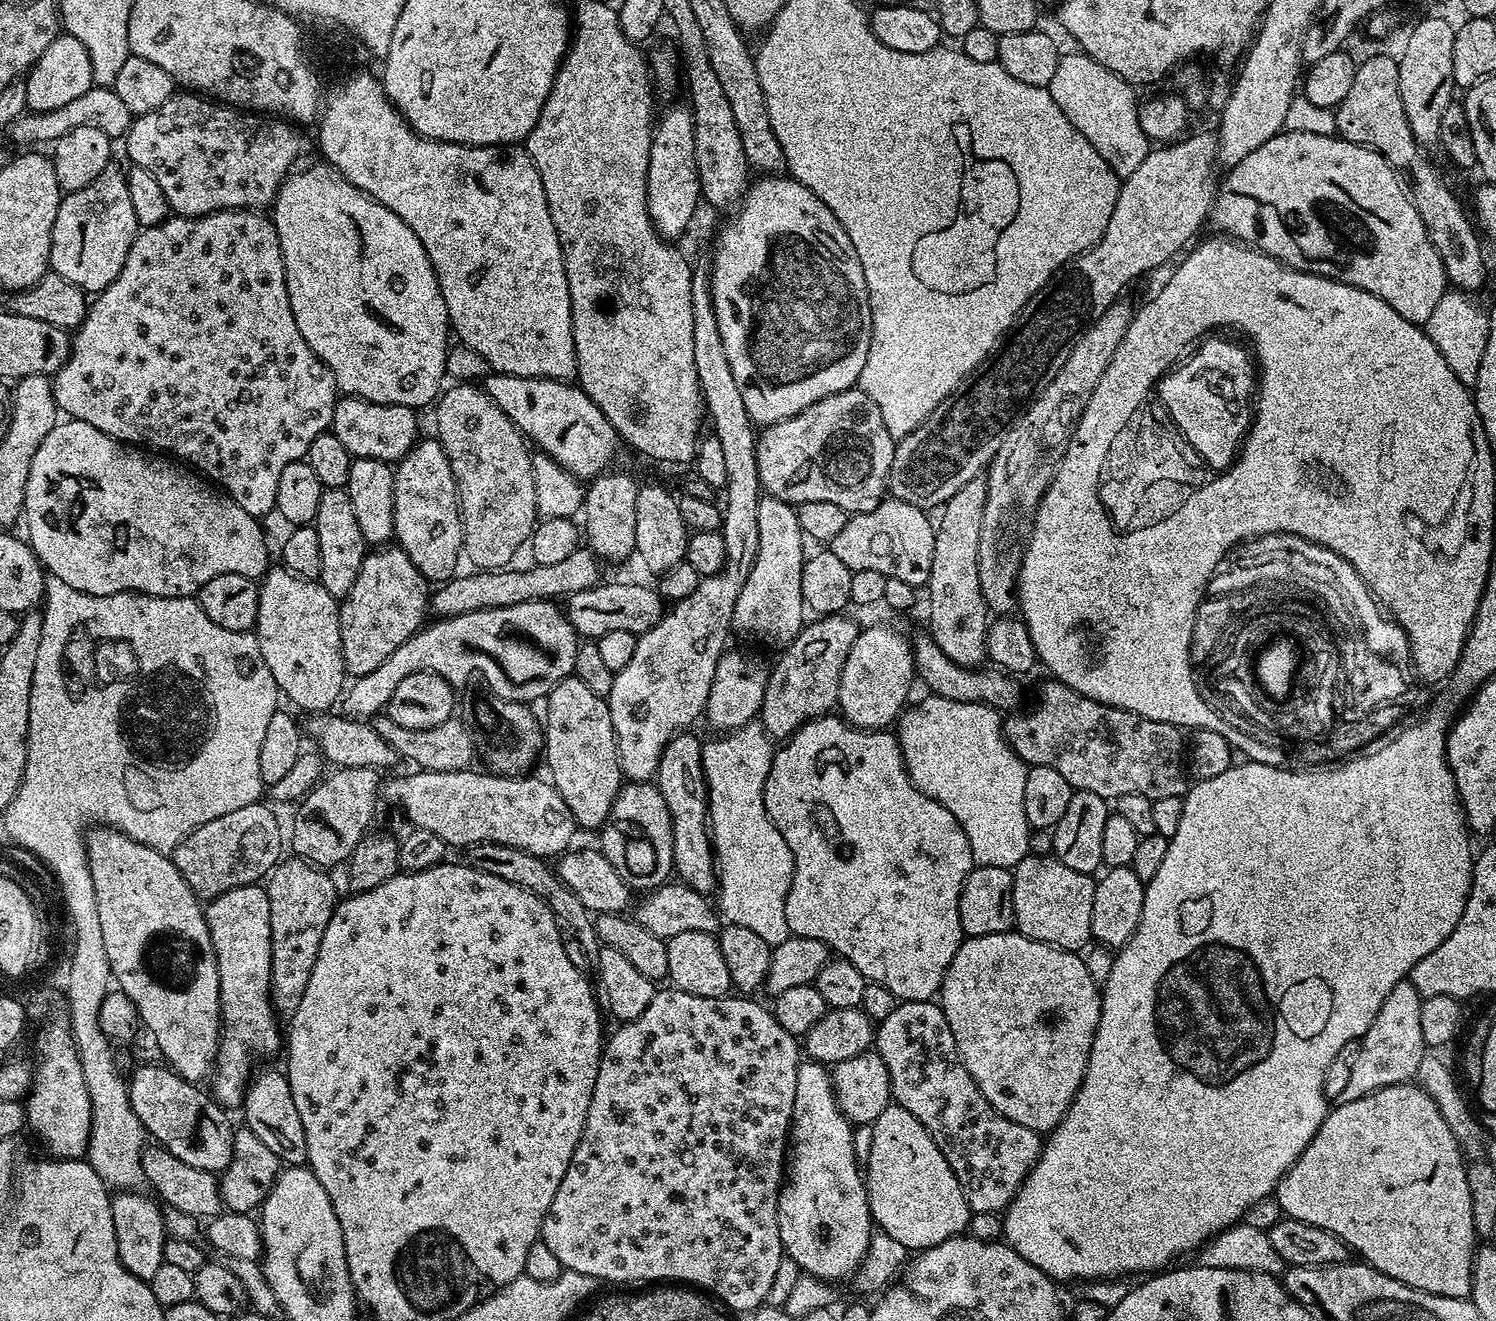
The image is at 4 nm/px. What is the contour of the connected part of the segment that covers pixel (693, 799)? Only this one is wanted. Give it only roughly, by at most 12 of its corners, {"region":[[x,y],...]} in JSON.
{"region":[[685,730],[656,771],[672,819],[674,872],[718,884],[702,740]]}

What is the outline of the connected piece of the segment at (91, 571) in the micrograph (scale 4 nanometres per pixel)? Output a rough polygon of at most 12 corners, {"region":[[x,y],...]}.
{"region":[[81,420],[30,462],[37,560],[88,596],[270,568],[261,521]]}

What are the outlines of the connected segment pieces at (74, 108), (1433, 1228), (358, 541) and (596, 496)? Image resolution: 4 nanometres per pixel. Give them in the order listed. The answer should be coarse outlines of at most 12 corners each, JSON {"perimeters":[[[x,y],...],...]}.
{"perimeters":[[[94,86],[58,110],[12,121],[14,143],[40,146],[82,126],[123,137],[132,112]],[[1423,1088],[1336,1105],[1285,1217],[1467,1297],[1466,1156]],[[344,488],[322,494],[318,582],[337,602],[366,555]],[[605,470],[587,485],[582,536],[601,561],[636,550],[635,484]]]}

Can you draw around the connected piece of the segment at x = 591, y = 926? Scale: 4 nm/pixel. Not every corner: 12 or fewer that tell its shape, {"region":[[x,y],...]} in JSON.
{"region":[[498,845],[473,847],[471,867],[535,893],[598,956],[591,913],[545,859]]}

